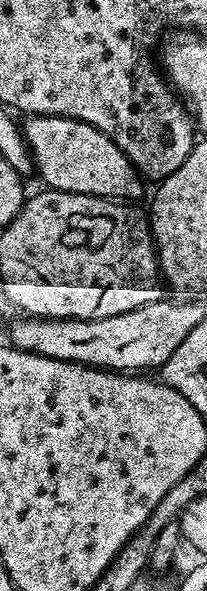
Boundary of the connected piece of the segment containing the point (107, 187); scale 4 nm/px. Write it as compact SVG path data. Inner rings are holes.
M38 115L27 120L22 130L32 151L35 174L44 178L43 186L54 191L69 191L79 195L103 195L117 201L136 201L140 195L141 176L132 162L118 149L116 142L106 137L98 128L81 119L62 119L58 115Z

